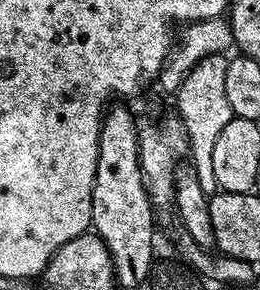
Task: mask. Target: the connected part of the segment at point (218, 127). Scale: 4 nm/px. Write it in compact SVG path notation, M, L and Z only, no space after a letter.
M213 54L204 58L199 65L193 67L175 96L179 109L178 116L189 135L191 162L197 171L199 183L211 193L218 190L212 168L216 138L223 133L224 126L235 117L231 105L228 104L227 93L224 92L227 63L228 58L225 55Z

